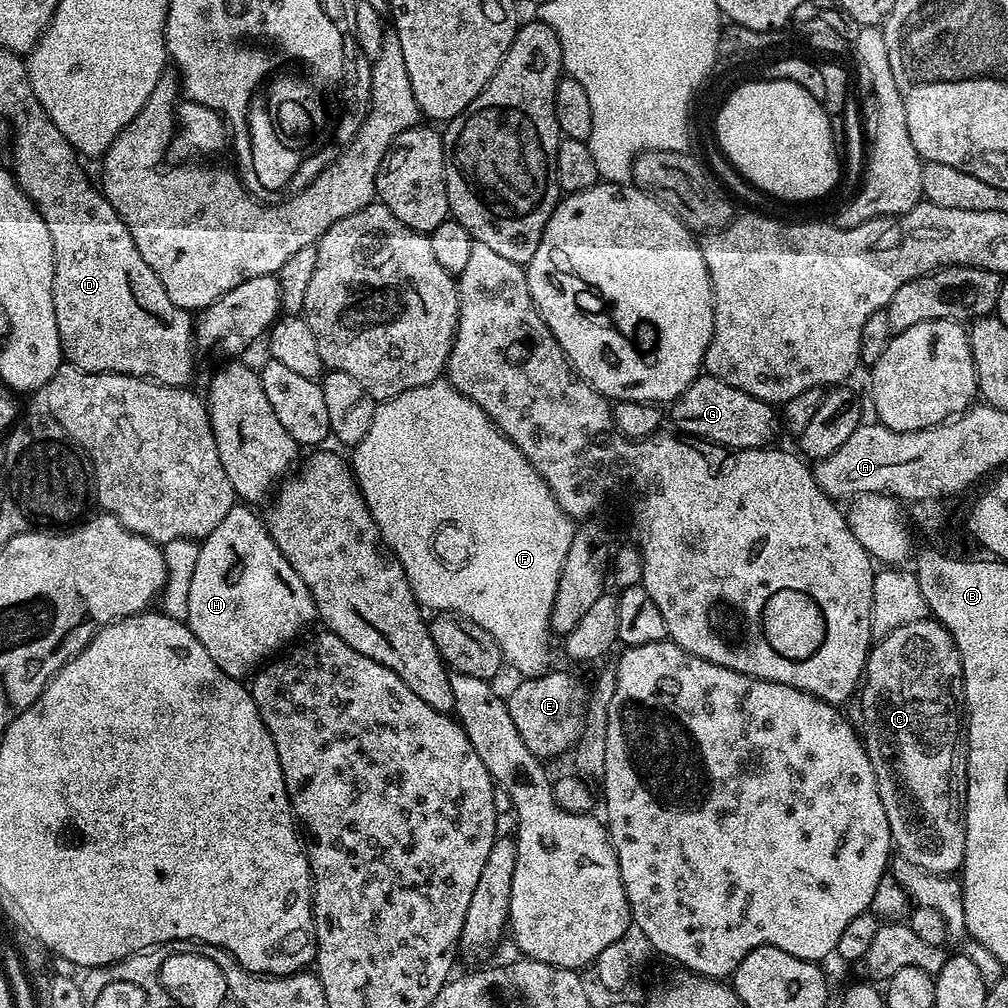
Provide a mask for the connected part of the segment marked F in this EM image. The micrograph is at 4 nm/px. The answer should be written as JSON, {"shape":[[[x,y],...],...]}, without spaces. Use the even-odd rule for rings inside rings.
{"shape":[[[441,378],[430,382],[426,386],[418,386],[414,390],[406,390],[394,398],[383,401],[374,414],[374,422],[370,422],[368,438],[355,445],[356,452],[350,456],[352,475],[356,477],[356,484],[364,496],[366,506],[388,543],[388,548],[398,558],[406,578],[410,582],[410,590],[414,598],[420,603],[421,609],[436,612],[459,612],[460,615],[478,622],[482,630],[489,632],[498,642],[501,657],[508,660],[524,678],[544,675],[548,664],[548,636],[552,627],[552,607],[554,594],[558,590],[558,578],[562,574],[562,566],[566,562],[566,550],[570,550],[574,524],[565,514],[552,493],[552,487],[546,483],[530,466],[530,462],[514,446],[514,442],[504,439],[504,435],[491,423],[488,415],[475,407],[470,398],[466,398],[447,379]]]}

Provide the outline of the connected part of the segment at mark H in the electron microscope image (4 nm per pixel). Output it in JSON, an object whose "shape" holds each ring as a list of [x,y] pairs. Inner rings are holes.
{"shape":[[[244,506],[237,507],[201,541],[188,591],[188,628],[202,642],[215,665],[224,674],[239,680],[275,655],[277,645],[285,647],[306,624],[317,619],[316,603],[309,587],[278,550],[265,521],[252,512],[255,511]]]}

